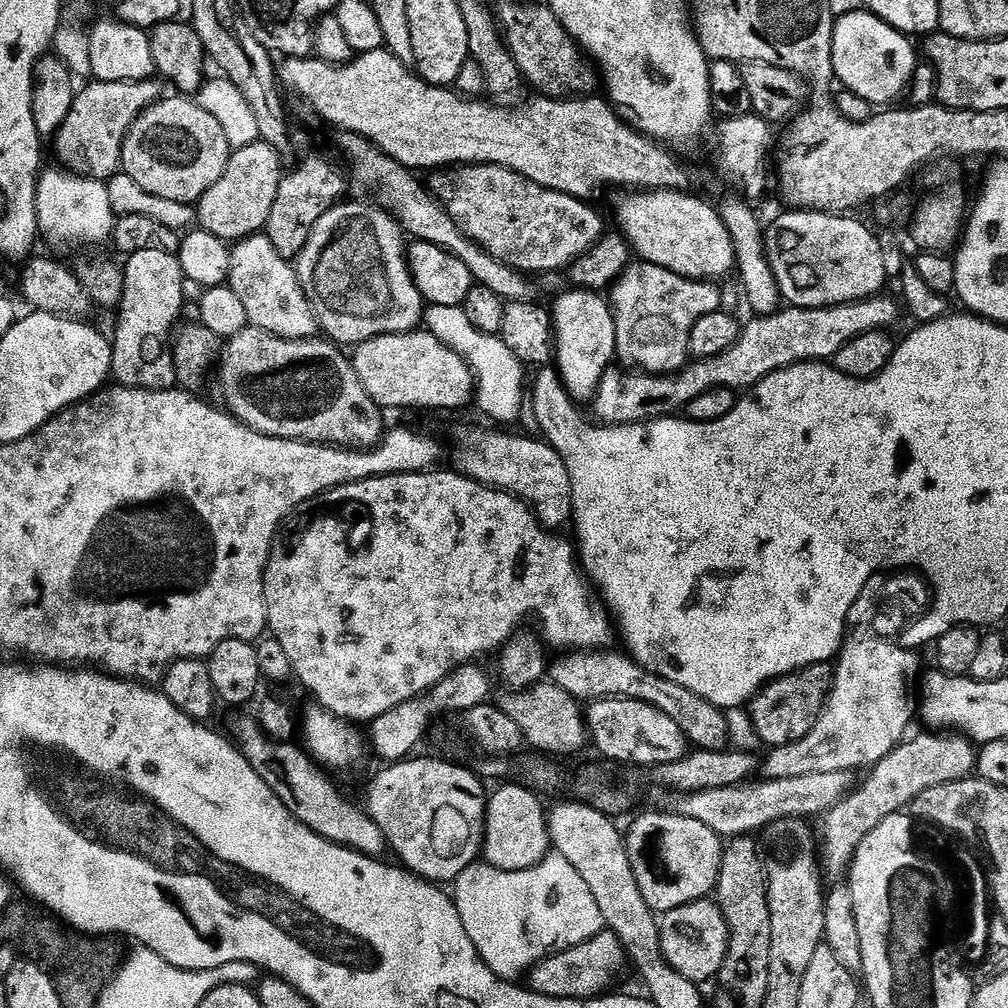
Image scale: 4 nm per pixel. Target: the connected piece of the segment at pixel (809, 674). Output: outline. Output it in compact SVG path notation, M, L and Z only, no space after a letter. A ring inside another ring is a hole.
M819 667L799 668L797 672L791 672L785 676L779 676L777 680L770 680L759 692L756 693L747 705L746 711L754 730L757 731L761 742L769 749L781 748L787 744L798 742L812 729L812 721L816 719L830 687L829 673Z

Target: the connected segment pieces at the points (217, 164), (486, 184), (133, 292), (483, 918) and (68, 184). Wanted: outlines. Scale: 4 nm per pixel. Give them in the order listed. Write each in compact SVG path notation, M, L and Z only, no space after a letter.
M172 94L169 100L161 98L151 104L132 123L122 146L120 166L127 176L134 178L134 182L142 190L146 190L146 194L195 205L196 201L202 198L202 194L206 194L206 190L210 190L210 186L214 186L214 182L222 178L229 155L225 131L219 126L217 119L208 114L195 99Z
M473 164L455 169L453 176L436 174L430 188L450 214L456 225L469 236L479 248L485 248L494 258L517 268L525 274L539 274L567 269L582 254L586 254L605 235L604 220L592 209L591 203L575 200L561 192L538 186L514 170L493 164Z
M144 249L127 257L122 269L124 293L118 307L120 317L116 320L116 337L113 335L110 340L112 376L117 385L125 388L172 388L177 379L169 340L177 327L180 311L186 308L183 298L185 277L179 258L166 250Z
M555 854L545 856L541 864L535 864L533 868L527 868L521 872L498 872L495 868L490 867L489 864L477 862L471 864L466 870L462 870L462 874L457 876L454 881L454 887L456 887L456 892L454 891L454 903L458 910L458 918L462 920L462 926L470 938L472 947L475 948L477 954L480 955L480 960L492 971L493 975L505 982L515 981L515 976L521 975L520 977L523 977L525 974L531 972L532 967L535 966L539 960L544 960L547 956L553 956L559 952L570 950L574 946L578 946L582 942L586 942L600 932L605 931L604 919L598 910L597 903L594 902L590 894L590 890L586 886L586 882L582 882L582 878L578 878L578 872L570 866L570 862L566 862L566 858Z
M63 167L41 171L37 182L36 210L39 235L52 244L100 244L109 241L117 215L110 206L108 186L102 180L75 176Z

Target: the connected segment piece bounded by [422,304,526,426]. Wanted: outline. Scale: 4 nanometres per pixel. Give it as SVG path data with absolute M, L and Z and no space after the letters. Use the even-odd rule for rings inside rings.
M431 305L425 311L423 327L438 338L454 354L464 359L468 371L474 381L474 404L480 407L484 416L489 416L496 426L512 426L520 416L520 411L526 408L526 366L514 354L510 354L506 344L499 336L482 334L474 330L470 320L466 318L463 307Z

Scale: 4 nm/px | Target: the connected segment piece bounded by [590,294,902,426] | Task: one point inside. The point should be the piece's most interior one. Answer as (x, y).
(776, 340)

